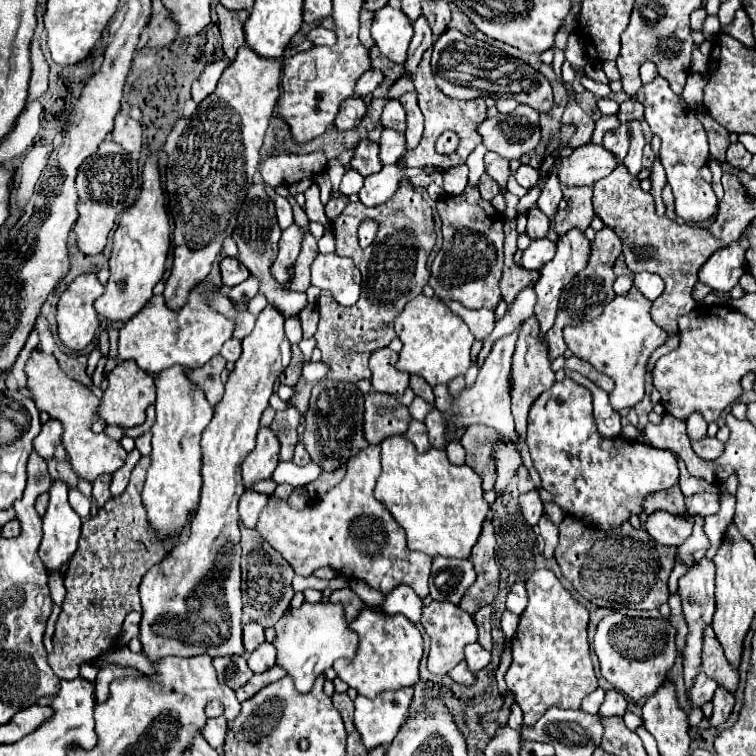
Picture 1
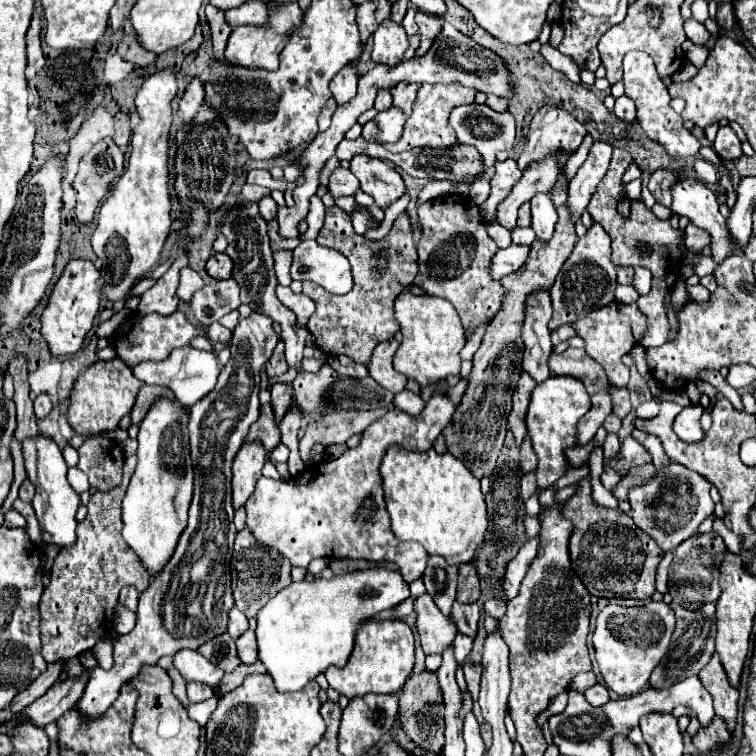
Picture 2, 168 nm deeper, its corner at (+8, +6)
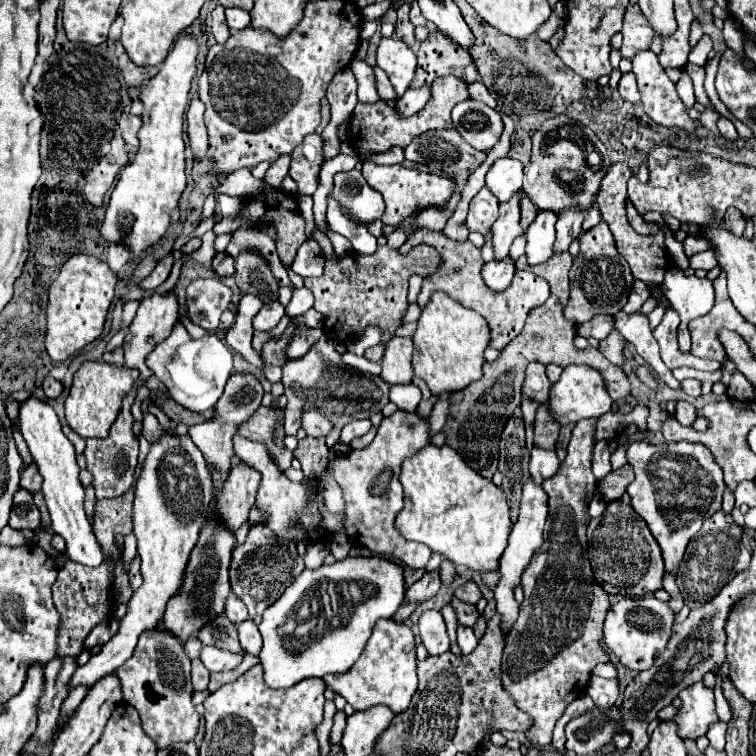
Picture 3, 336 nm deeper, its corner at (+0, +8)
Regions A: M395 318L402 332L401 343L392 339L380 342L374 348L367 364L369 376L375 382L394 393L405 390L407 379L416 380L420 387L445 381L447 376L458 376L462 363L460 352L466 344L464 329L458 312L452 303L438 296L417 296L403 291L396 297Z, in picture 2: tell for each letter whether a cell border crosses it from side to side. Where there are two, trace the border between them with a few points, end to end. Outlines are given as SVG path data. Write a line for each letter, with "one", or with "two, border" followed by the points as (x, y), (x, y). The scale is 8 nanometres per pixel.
A: two, border (400, 343), (392, 358), (392, 364), (397, 371), (407, 378)

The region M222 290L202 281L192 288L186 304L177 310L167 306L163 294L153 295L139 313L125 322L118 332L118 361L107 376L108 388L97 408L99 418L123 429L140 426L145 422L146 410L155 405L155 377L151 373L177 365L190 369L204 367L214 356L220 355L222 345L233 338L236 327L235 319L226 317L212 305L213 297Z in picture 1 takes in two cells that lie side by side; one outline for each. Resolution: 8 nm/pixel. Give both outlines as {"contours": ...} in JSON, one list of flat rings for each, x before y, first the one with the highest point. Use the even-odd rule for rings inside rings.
{"contours":[[[202,281,192,288,187,302,177,310,169,308,163,294,152,296,147,305,127,320,118,334,118,360,135,361,141,370,160,373,171,366,185,366,190,369,204,367,214,356,219,356,222,345,233,338,235,319,226,317,214,309,213,297,223,288]],[[118,360,113,370,109,372,108,388,100,399,100,407,97,408,99,418,108,425,120,428,134,428,140,426,146,419,146,410,155,405,156,387,155,377,151,373,144,372,135,361]]]}

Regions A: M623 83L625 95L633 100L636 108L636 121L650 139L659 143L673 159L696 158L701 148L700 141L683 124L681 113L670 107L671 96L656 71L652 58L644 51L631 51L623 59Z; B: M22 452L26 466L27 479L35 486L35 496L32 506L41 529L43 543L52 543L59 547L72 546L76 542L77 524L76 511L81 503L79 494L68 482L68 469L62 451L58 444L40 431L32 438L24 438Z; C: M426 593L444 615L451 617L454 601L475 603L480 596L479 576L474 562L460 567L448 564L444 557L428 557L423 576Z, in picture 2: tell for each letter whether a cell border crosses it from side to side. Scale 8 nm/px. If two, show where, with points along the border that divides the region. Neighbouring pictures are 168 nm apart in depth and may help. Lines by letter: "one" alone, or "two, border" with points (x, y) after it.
A: one
B: one
C: two, border (459, 567), (456, 584), (455, 600)

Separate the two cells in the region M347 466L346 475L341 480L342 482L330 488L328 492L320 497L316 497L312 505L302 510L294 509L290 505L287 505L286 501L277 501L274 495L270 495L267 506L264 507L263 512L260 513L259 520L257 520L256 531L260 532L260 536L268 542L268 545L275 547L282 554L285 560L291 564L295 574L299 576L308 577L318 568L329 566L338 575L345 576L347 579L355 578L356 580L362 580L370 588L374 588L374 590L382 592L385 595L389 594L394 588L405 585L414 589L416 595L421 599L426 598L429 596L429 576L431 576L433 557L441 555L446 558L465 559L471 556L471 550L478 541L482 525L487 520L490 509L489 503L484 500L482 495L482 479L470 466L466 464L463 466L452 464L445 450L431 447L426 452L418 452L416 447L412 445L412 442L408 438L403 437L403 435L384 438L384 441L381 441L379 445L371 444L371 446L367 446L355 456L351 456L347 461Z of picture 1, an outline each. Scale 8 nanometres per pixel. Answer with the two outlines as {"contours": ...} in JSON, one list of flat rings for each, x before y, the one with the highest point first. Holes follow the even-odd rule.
{"contours":[[[403,435,384,438,379,445,381,473,376,480,373,495,388,509,394,520,405,531,408,549,430,557,441,555,446,558,469,558,490,509,489,503,482,495,480,476,466,464,463,466,452,464,445,450,431,447,426,452,418,452,412,442]],[[371,444,360,450,347,461,348,468,342,482,330,488,328,492,316,497,312,505,302,510,294,509,286,501,277,501,270,495,269,502,260,513,255,526,256,531,268,545,275,547,289,562,299,576,308,577,322,566,329,566,338,575,347,579,362,580,382,594,389,594,398,586,405,585,414,589,421,599,429,596,429,576,433,557,408,549,405,531,394,520,388,509,373,495,376,480,381,473,380,445]]]}

